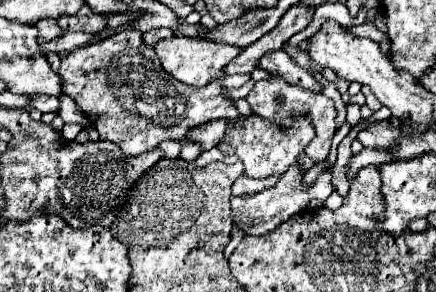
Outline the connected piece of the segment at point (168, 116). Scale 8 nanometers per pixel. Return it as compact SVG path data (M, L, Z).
M126 28L96 44L74 48L70 54L62 58L58 72L64 80L64 86L62 86L64 94L70 96L78 104L78 108L88 116L90 124L98 130L100 140L118 144L126 156L138 156L146 150L152 150L162 140L184 138L190 128L200 126L204 122L212 122L220 118L234 120L234 114L238 114L236 106L222 94L220 80L212 80L202 88L194 88L166 74L158 62L154 48L146 46L142 40L142 32L134 28Z

